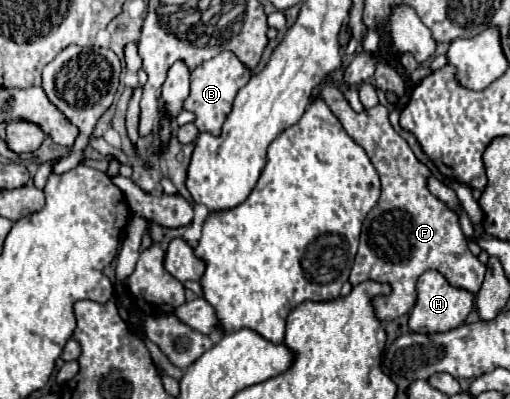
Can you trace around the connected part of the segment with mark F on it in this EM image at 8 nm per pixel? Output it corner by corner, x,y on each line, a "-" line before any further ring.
326,81
316,99
322,99
338,117
346,133
364,147
382,181
382,195
362,223
360,247
350,273
352,285
366,279
390,283
392,293
374,299
376,317
386,323
406,315
414,307
418,295
418,277
428,269
438,269
454,287
478,293
484,281
486,265
468,249
458,213
430,193
428,179
432,173
416,159
408,143
392,129
388,109
384,105
376,105
356,113
334,81

